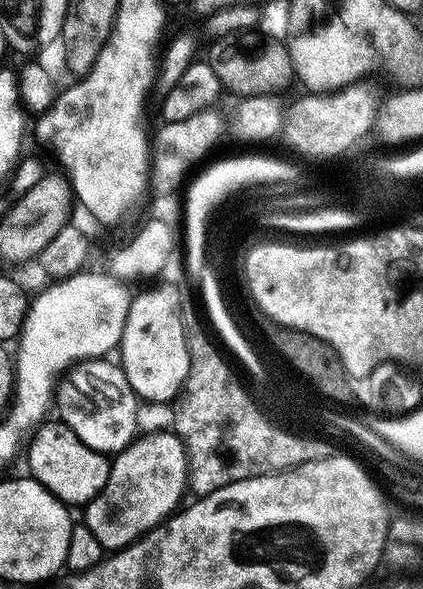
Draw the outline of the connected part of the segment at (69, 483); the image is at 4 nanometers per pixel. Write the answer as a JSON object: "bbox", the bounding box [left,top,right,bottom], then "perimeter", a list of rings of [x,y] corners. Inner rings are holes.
{"bbox":[27,419,110,507],"perimeter":[[[48,419],[31,434],[28,445],[27,472],[43,483],[53,495],[69,507],[87,505],[108,478],[110,461],[105,454],[94,451],[74,435],[69,425],[59,419]]]}

